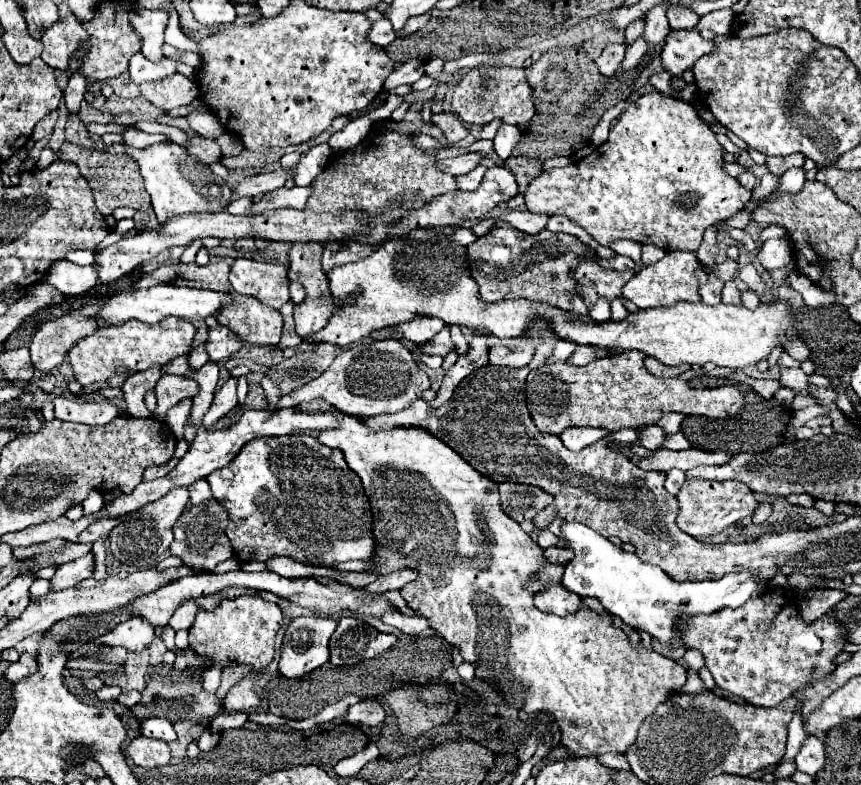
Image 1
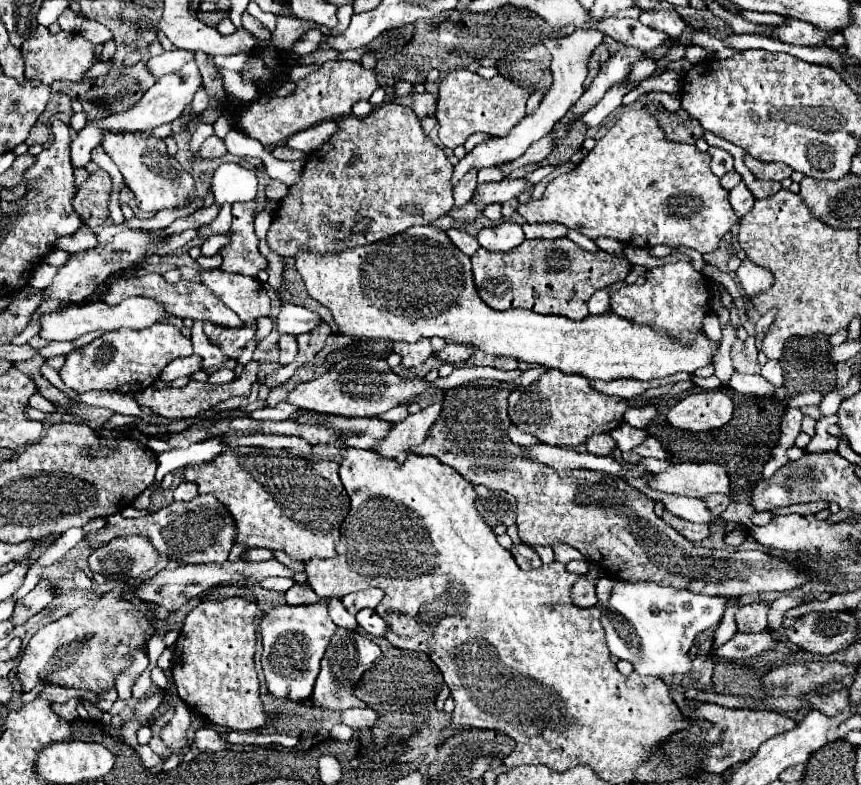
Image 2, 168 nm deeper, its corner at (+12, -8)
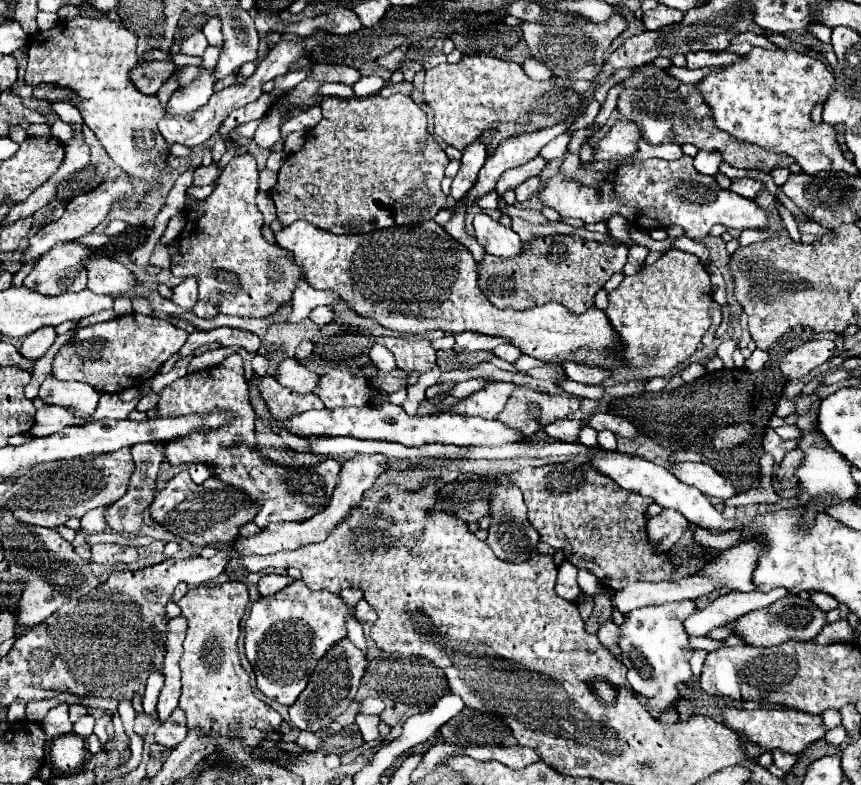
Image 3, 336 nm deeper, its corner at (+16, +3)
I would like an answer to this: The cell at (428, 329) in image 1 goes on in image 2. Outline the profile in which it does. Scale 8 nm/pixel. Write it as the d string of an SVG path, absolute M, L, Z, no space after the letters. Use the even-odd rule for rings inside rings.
M418 340L418 342L394 342L394 352L402 356L402 366L414 368L422 364L428 356L432 356L432 346L430 340Z

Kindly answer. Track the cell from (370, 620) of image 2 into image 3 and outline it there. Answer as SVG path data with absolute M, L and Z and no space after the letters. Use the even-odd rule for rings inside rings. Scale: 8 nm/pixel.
M362 599L358 605L356 605L356 617L360 621L374 621L376 619L376 613L372 611L372 607Z

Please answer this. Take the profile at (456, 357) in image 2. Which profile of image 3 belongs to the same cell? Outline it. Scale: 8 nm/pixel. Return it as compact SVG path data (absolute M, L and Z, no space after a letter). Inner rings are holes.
M460 333L456 335L456 345L454 351L492 351L494 347L502 345L502 343L510 343L508 337L490 337L490 335L478 335L478 333Z

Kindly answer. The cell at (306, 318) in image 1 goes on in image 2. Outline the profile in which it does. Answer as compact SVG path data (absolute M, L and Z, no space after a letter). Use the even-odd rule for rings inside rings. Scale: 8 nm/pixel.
M282 334L278 346L280 346L280 358L278 358L278 362L280 362L280 364L290 364L290 362L294 362L294 358L296 358L296 354L298 354L298 340L296 340L296 336L292 336L292 334Z

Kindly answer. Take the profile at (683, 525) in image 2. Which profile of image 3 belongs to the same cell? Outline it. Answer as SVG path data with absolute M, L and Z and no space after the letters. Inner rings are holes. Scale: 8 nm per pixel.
M662 509L662 513L648 523L648 539L652 541L656 553L666 553L682 537L686 523L684 515L672 509Z

